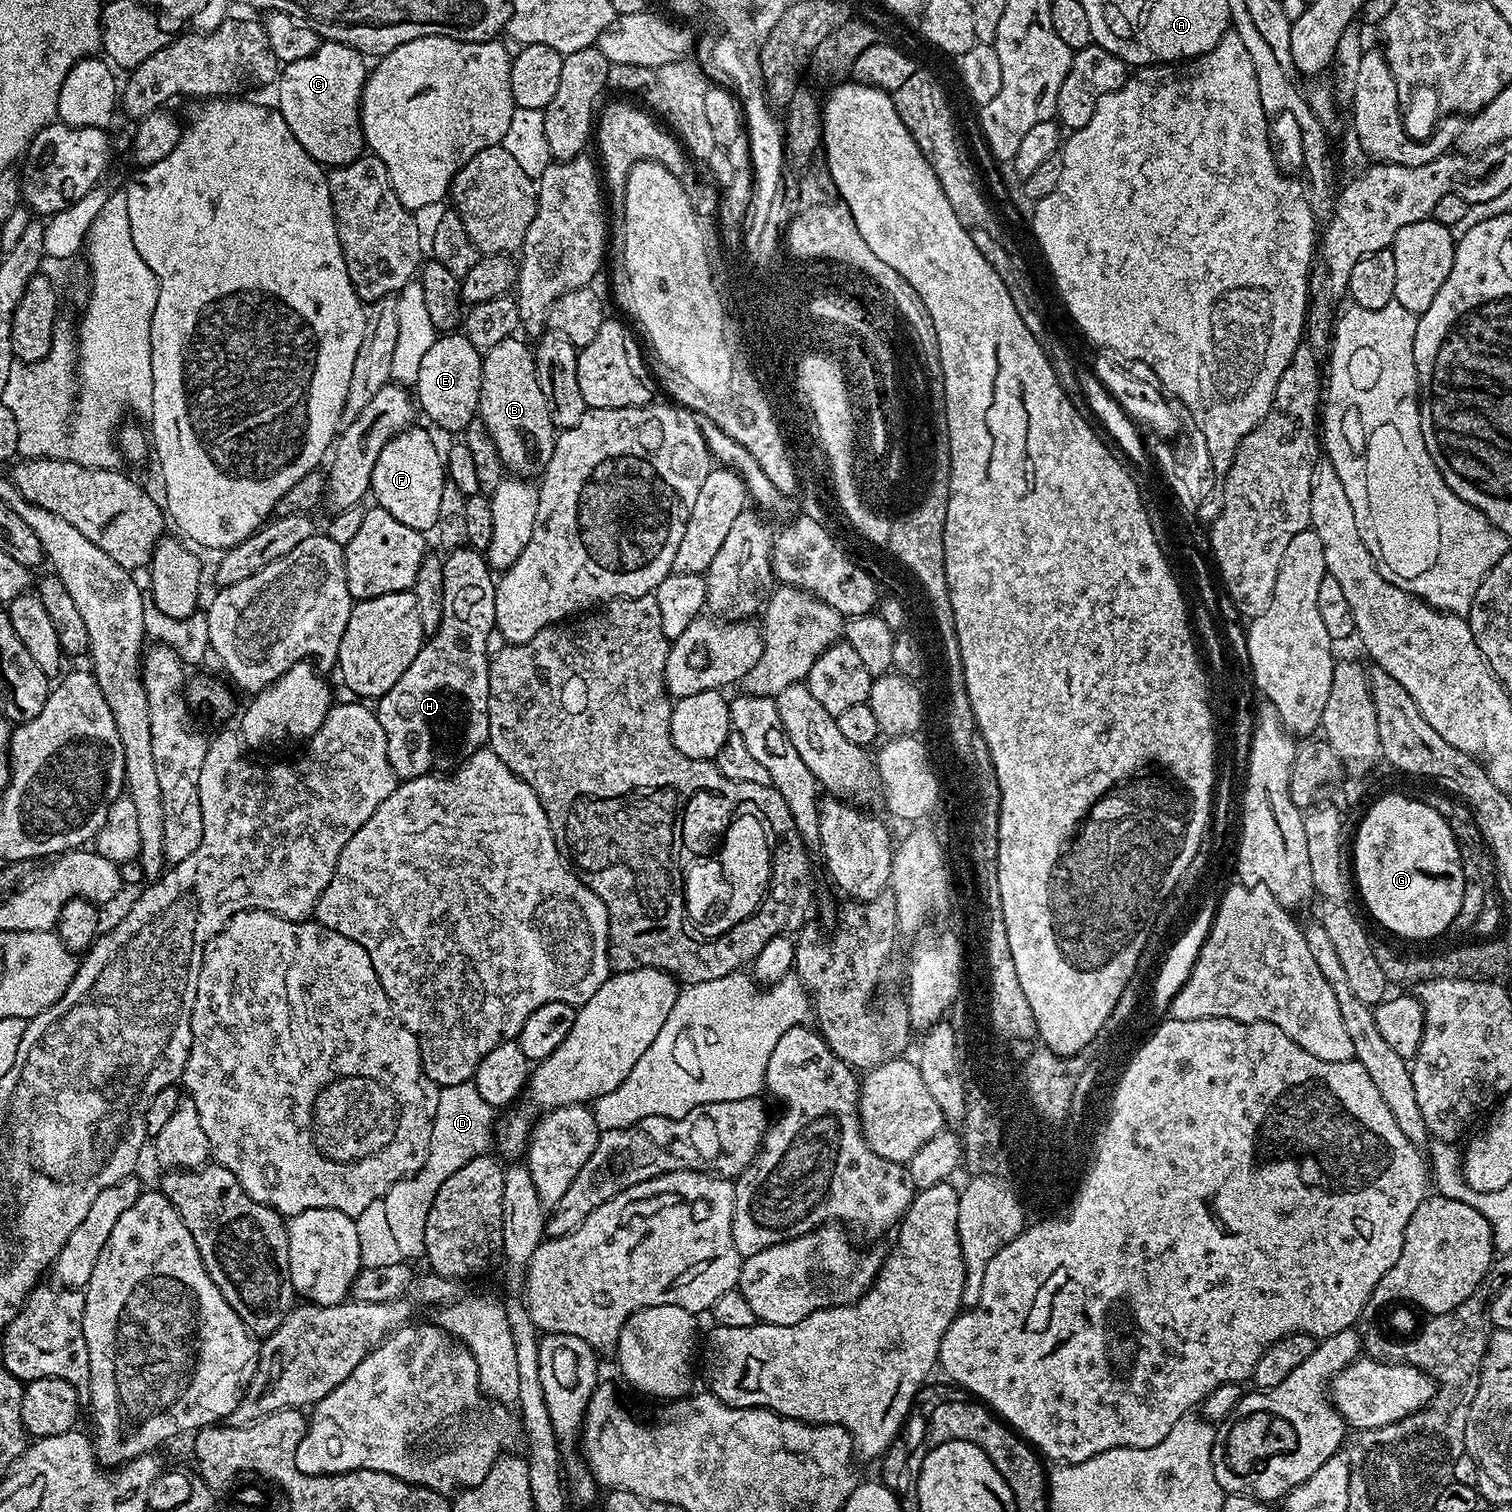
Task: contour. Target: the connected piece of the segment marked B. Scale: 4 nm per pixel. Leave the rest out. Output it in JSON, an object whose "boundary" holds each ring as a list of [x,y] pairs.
{"boundary":[[[513,338],[506,342],[498,342],[498,346],[483,353],[482,359],[484,365],[478,419],[485,424],[486,430],[492,435],[498,454],[501,455],[504,467],[509,473],[520,478],[539,477],[554,454],[558,430],[552,425],[548,400],[542,394],[542,386],[536,377],[536,357],[533,349],[529,345],[527,348],[520,338]]]}

